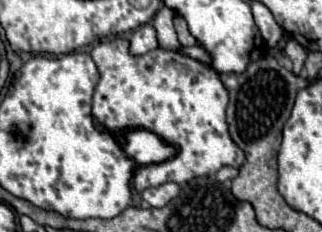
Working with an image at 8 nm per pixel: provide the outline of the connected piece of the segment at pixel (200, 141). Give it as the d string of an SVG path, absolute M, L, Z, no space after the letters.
M109 37L97 43L91 57L99 69L99 83L93 93L93 117L103 125L105 131L123 137L133 129L147 129L159 135L163 141L177 147L177 155L159 164L141 165L133 173L133 187L141 193L147 187L157 187L163 183L177 183L185 187L193 177L213 177L221 167L239 169L245 163L245 153L235 145L229 135L225 109L229 103L229 91L219 79L219 73L197 59L183 55L181 51L153 49L141 57L129 53L129 41L123 37Z

